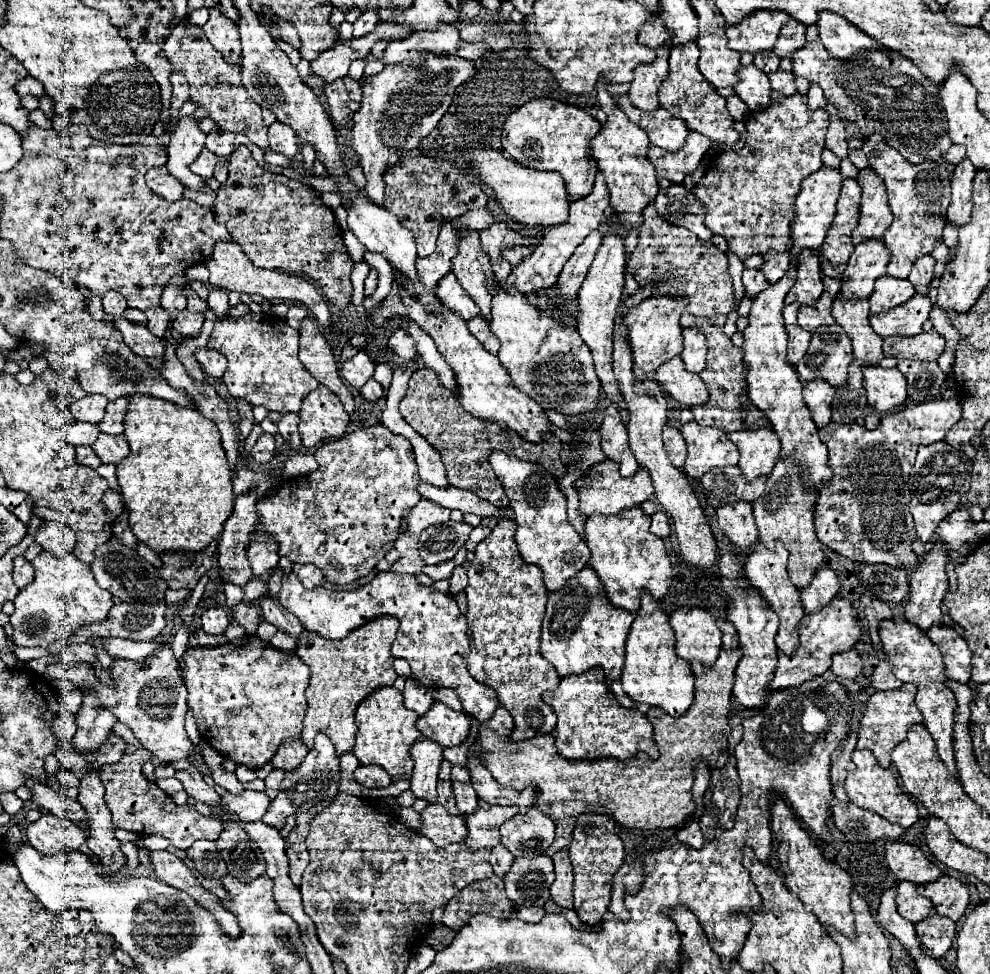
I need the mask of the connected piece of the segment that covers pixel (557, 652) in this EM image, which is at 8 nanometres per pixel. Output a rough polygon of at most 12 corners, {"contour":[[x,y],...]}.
{"contour":[[584,568],[548,596],[542,656],[560,678],[602,668],[618,684],[634,616]]}

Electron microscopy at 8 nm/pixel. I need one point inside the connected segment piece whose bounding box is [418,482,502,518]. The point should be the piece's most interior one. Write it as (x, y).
(454, 498)

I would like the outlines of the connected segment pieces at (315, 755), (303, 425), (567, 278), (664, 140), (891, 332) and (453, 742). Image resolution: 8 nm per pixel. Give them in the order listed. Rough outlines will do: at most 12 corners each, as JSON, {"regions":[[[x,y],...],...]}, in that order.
{"regions":[[[318,732],[262,820],[280,828],[338,794],[340,758]],[[318,386],[302,400],[298,430],[306,448],[340,438],[350,420],[340,398]],[[602,230],[586,236],[564,264],[558,286],[576,298],[600,248]],[[618,96],[616,104],[646,130],[650,144],[676,152],[688,126],[668,110],[640,112]],[[914,294],[902,306],[872,314],[882,338],[916,336],[928,320],[932,300]],[[436,700],[418,718],[424,738],[450,748],[468,738],[470,716]]]}

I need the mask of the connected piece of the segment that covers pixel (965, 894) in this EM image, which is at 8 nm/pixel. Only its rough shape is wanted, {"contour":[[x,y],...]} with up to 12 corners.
{"contour":[[946,874],[920,884],[940,916],[954,922],[966,912],[968,888]]}

